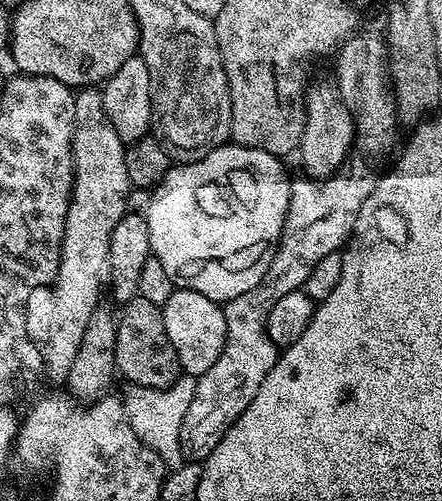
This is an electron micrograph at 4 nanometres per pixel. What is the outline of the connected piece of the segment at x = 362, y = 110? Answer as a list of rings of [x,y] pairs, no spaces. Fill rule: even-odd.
[[[354,34],[341,45],[333,60],[338,96],[351,111],[355,123],[352,150],[343,166],[323,182],[307,177],[293,181],[281,242],[267,275],[259,287],[247,291],[247,295],[224,302],[227,319],[225,346],[214,366],[197,378],[195,399],[191,399],[191,407],[187,407],[183,427],[179,430],[182,454],[190,462],[197,463],[208,457],[230,422],[243,415],[251,399],[255,399],[255,391],[259,391],[263,379],[267,379],[267,371],[275,367],[279,356],[278,346],[267,335],[267,315],[271,307],[275,307],[283,295],[301,289],[307,275],[311,275],[315,263],[319,263],[323,255],[338,252],[348,242],[353,221],[380,181],[395,145],[399,118],[392,88],[388,84],[388,45],[384,38],[380,34]]]

